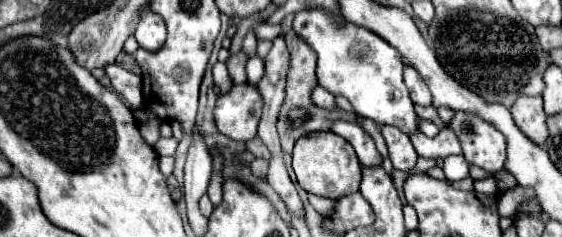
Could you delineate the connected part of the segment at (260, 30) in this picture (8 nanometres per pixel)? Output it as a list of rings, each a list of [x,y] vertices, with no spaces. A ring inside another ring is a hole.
[[[257,24],[255,26],[255,36],[259,40],[273,40],[279,34],[281,34],[281,26],[279,24],[277,26],[271,26],[271,24]]]

